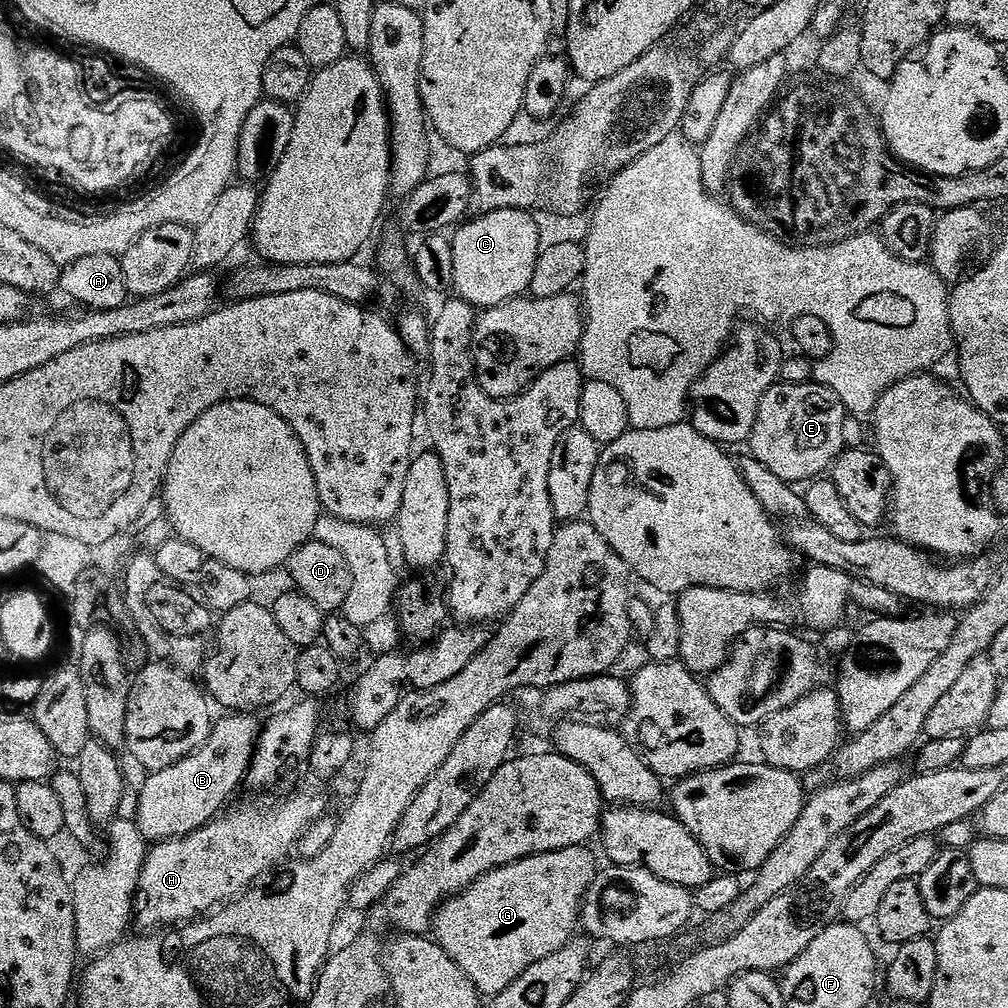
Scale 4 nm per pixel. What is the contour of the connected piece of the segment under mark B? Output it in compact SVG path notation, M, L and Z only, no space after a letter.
M228 714L225 720L217 719L212 726L212 734L201 748L194 750L186 758L174 762L166 770L145 775L144 785L140 788L140 801L136 804L134 819L138 830L142 830L144 839L149 842L174 840L178 836L185 836L225 811L228 799L239 790L248 779L248 767L252 765L252 755L260 737L261 721L252 714Z

